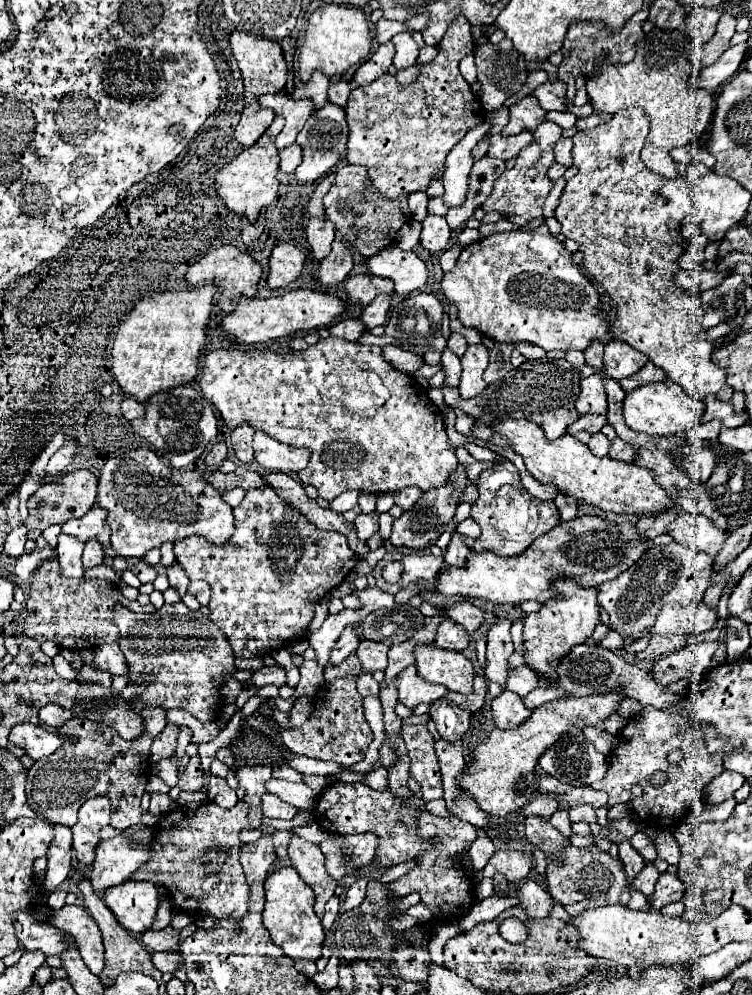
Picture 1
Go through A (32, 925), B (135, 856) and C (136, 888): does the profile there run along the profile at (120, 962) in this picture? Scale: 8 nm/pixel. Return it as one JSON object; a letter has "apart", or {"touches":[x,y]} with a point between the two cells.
{"A":"apart","B":{"touches":[92,887]},"C":{"touches":[115,915]}}

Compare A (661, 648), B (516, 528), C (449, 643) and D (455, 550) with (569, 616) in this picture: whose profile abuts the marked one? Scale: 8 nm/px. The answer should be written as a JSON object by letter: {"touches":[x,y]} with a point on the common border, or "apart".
{"A":"apart","B":"apart","C":"apart","D":"apart"}

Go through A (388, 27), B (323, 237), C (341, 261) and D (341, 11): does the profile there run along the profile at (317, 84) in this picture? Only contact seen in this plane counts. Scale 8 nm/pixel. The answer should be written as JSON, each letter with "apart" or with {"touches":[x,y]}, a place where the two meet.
{"A":"apart","B":"apart","C":"apart","D":{"touches":[322,72]}}

